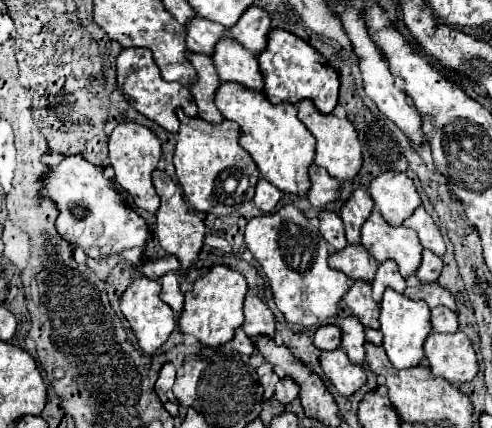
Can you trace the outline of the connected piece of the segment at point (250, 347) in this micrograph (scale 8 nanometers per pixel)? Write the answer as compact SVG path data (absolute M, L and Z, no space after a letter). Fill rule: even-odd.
M238 328L238 332L234 334L234 340L230 342L230 346L232 346L234 352L238 352L238 354L246 354L246 356L252 356L252 352L256 350L254 342L244 334L242 328Z

